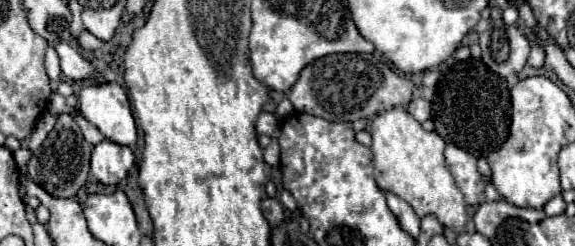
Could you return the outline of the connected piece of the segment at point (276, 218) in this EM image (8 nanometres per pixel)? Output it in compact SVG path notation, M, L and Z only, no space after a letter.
M263 197L261 199L261 209L263 209L263 215L265 215L265 219L269 221L271 227L279 225L285 219L285 209L279 203L279 199L275 199L275 197Z

